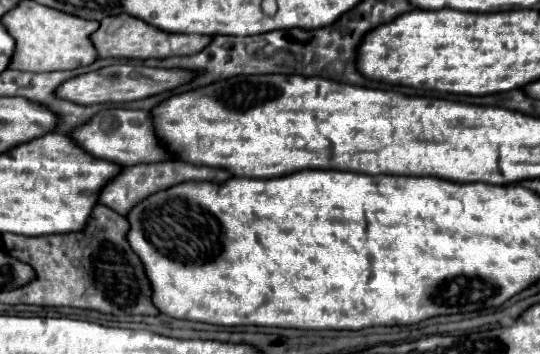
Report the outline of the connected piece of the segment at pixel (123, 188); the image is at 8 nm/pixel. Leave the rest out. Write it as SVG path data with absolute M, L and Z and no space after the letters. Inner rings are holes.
M154 162L154 164L136 164L136 166L122 166L120 174L112 178L112 182L108 182L104 186L104 190L100 192L100 204L112 206L112 210L116 210L118 214L128 214L128 210L140 202L140 198L146 198L148 194L156 192L156 190L164 190L166 186L172 186L176 182L186 182L188 178L212 178L212 182L224 182L224 178L230 178L230 174L226 170L220 168L208 168L208 166L192 166L186 162Z

